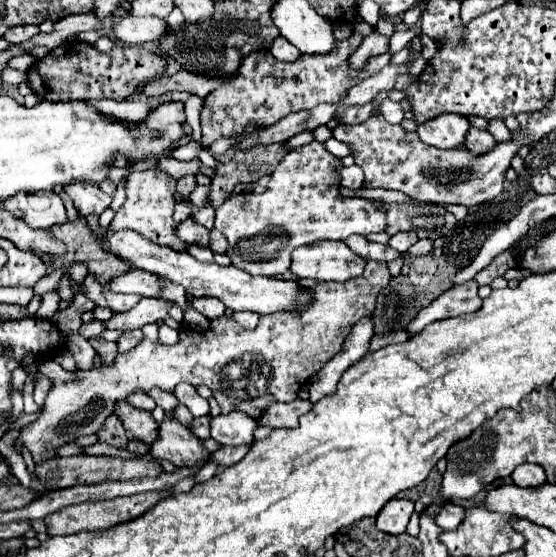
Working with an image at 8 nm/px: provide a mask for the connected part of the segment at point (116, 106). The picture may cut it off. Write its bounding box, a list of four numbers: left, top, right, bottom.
[88,100,152,122]

